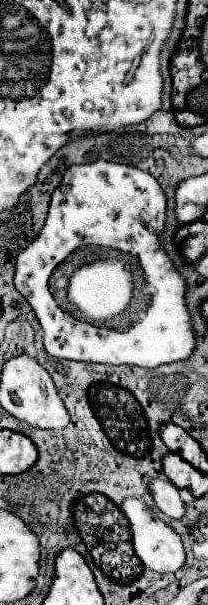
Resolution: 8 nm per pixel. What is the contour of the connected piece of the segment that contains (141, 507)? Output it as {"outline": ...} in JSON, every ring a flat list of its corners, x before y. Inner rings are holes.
{"outline":[[127,499,121,505,121,511,125,513,125,517,131,523,129,527,131,527,131,535,133,535,133,549,135,549,135,555,143,561,145,569,151,569,157,573,171,573,171,571,177,571,183,567,185,549,183,549,179,533,175,533,169,525,165,525,163,519,155,517,143,499]]}

